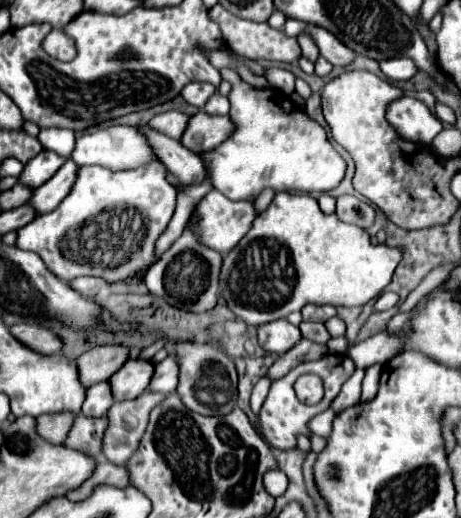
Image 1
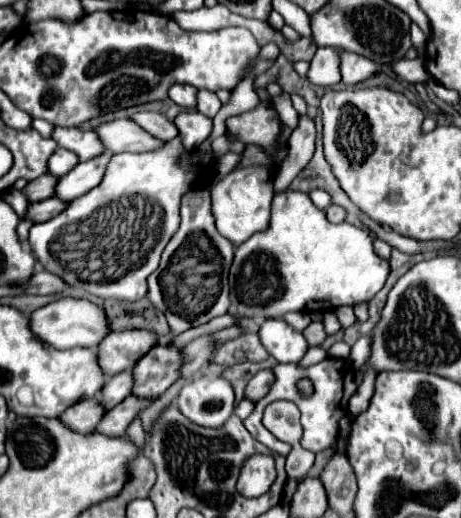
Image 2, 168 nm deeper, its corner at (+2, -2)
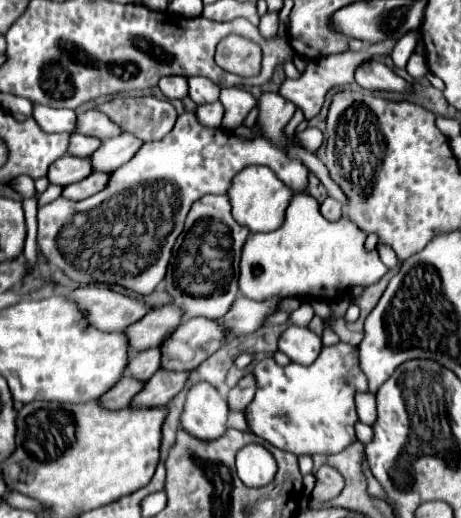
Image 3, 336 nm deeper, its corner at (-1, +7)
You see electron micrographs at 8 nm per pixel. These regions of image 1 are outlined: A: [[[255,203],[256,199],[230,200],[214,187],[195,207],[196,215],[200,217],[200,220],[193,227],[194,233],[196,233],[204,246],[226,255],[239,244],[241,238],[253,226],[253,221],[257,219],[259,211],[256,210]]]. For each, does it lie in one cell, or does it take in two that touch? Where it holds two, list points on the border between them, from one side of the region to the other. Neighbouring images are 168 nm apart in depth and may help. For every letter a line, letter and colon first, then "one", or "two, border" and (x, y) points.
A: one

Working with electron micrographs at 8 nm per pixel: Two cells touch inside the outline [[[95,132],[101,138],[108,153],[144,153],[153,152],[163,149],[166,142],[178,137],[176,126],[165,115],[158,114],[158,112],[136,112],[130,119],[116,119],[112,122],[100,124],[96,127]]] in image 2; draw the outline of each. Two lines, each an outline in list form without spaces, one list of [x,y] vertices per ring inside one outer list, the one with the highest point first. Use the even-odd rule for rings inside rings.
[[[136,112],[133,116],[130,116],[131,120],[140,124],[141,128],[147,130],[149,134],[168,142],[173,138],[178,137],[178,131],[176,126],[165,115],[158,114],[158,112]]]
[[[121,118],[100,124],[95,132],[110,154],[153,152],[166,146],[164,140],[149,134],[147,130],[141,128],[140,124],[131,119]]]

